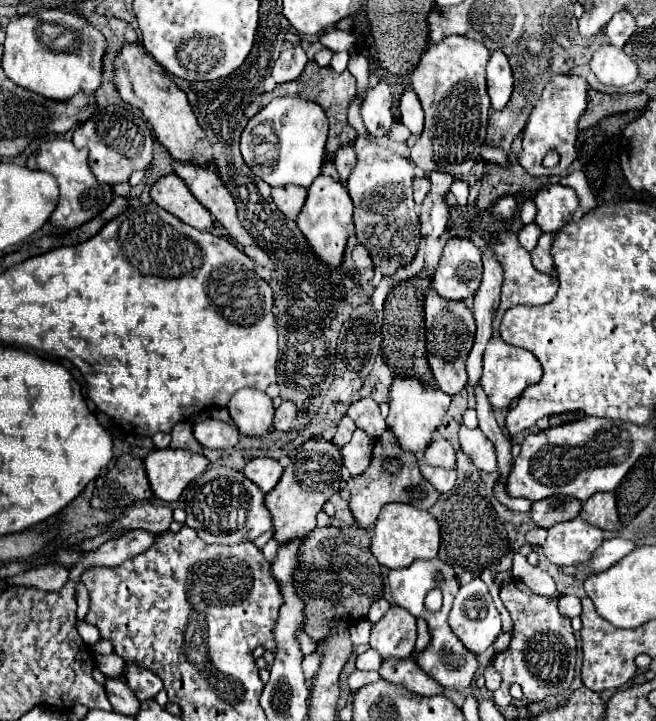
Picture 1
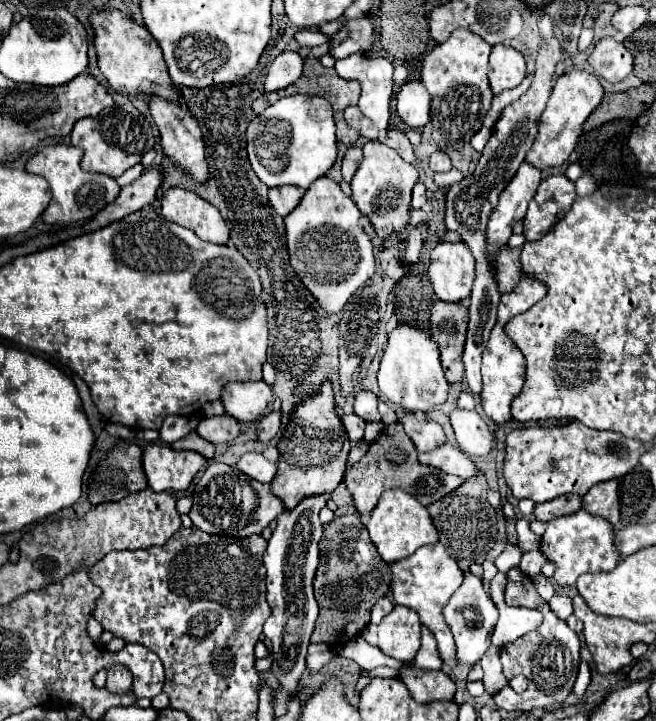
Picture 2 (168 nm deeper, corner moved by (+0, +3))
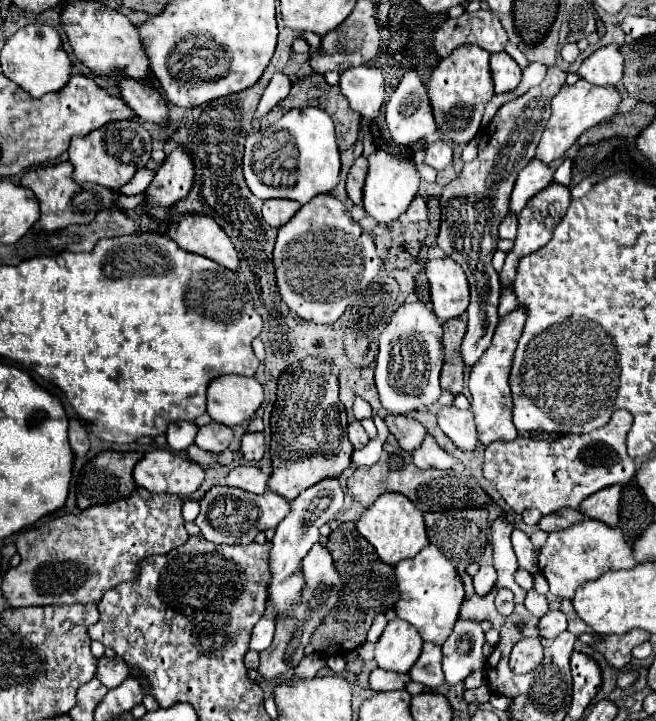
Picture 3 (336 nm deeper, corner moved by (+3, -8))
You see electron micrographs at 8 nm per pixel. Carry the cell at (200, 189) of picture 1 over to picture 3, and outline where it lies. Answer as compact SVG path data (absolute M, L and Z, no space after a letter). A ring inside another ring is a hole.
M120 80L120 92L138 118L158 126L168 126L168 106L158 90L134 80Z

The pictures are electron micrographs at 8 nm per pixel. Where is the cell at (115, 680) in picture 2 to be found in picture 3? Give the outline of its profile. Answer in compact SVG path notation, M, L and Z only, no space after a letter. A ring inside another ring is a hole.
M102 656L98 660L96 678L102 680L102 684L106 688L110 688L110 690L118 688L118 684L122 684L128 676L130 676L130 668L128 668L128 664L124 664L124 660L120 660L120 656L114 656L114 658Z

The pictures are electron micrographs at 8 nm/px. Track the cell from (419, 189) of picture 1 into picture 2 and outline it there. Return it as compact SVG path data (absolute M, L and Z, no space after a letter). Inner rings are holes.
M418 181L412 190L411 207L413 209L419 209L423 203L427 202L427 188L423 183Z

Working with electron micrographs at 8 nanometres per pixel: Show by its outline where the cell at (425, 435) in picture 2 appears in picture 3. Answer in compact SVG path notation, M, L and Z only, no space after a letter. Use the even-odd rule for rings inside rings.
M388 414L384 418L384 422L390 428L390 432L398 438L400 446L406 452L414 452L416 448L420 448L420 444L424 442L424 436L428 434L420 422L416 422L410 416L404 416L404 414L396 414L396 416Z

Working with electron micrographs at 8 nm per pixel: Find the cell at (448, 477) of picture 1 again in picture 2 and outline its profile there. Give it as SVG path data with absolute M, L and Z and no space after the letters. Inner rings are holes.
M443 443L429 453L421 453L419 461L423 465L433 465L437 469L443 469L445 473L459 475L459 477L465 477L465 479L477 477L477 473L479 473L475 463L459 447L453 447L449 443Z

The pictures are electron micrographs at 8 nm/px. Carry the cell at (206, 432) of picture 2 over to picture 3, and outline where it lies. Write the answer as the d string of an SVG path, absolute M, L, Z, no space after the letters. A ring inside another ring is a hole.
M212 422L208 426L202 426L196 434L196 446L206 450L206 452L214 452L214 454L220 454L224 452L230 442L232 442L234 434L232 434L232 428L224 426L224 424L218 424L218 422Z

